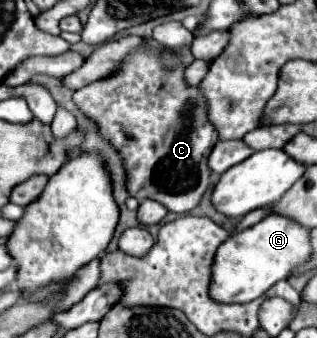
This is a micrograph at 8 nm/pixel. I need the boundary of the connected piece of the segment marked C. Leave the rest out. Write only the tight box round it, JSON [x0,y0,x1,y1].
[74,37,218,213]

